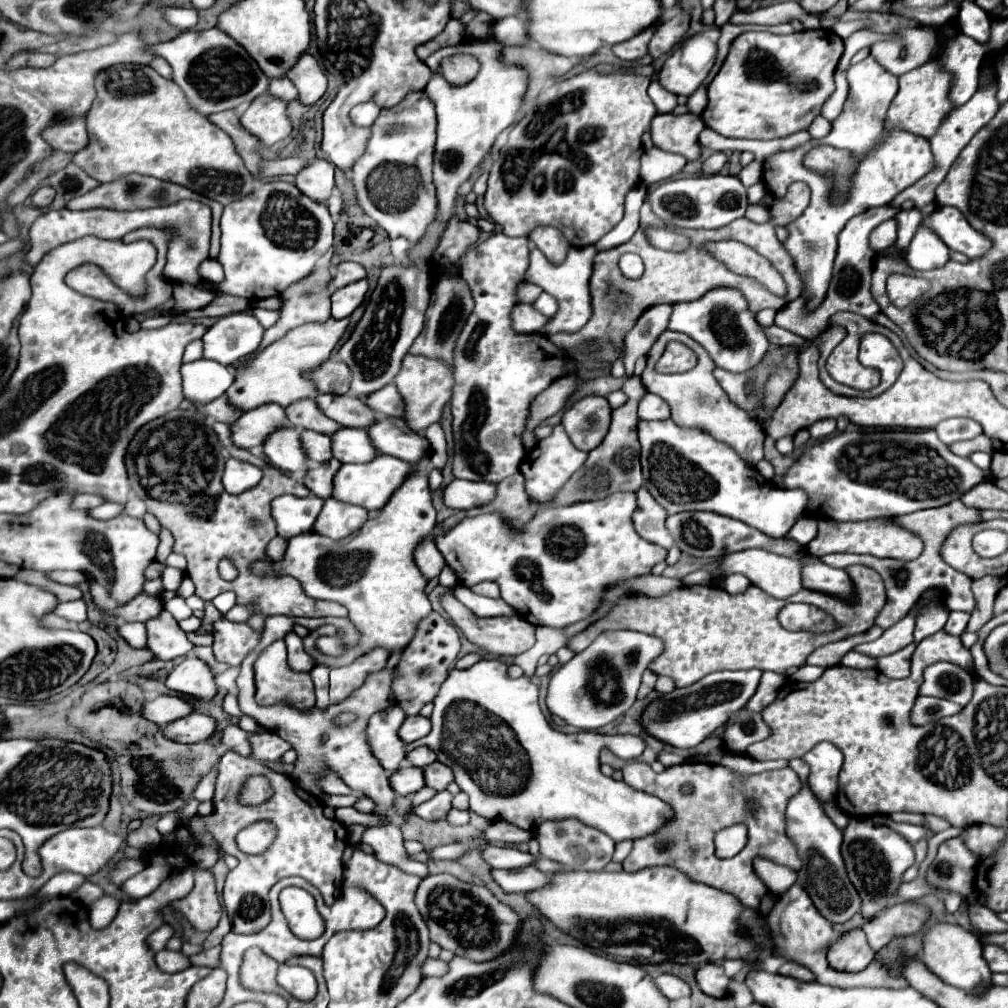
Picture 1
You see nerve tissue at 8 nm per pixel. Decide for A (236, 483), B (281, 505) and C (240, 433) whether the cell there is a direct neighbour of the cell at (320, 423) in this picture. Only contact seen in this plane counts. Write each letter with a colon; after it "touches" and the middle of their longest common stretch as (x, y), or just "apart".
A: apart
B: apart
C: touches (285, 416)

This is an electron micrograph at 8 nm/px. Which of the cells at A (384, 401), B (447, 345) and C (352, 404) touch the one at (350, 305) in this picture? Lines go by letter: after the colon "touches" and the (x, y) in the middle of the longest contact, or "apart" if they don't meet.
A: apart
B: apart
C: apart

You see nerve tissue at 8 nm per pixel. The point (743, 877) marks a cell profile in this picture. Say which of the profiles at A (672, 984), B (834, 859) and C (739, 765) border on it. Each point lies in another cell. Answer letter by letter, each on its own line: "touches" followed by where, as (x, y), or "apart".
A: apart
B: touches (785, 822)
C: touches (748, 775)

